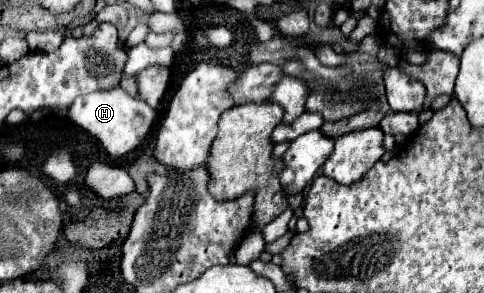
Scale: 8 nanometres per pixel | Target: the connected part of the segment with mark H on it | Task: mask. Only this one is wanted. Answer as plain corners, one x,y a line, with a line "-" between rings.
114,88
112,92
92,92
76,98
70,106
68,120
100,140
100,144
112,158
120,158
142,144
156,120
156,112
148,104
144,104
144,100
128,96
122,88

